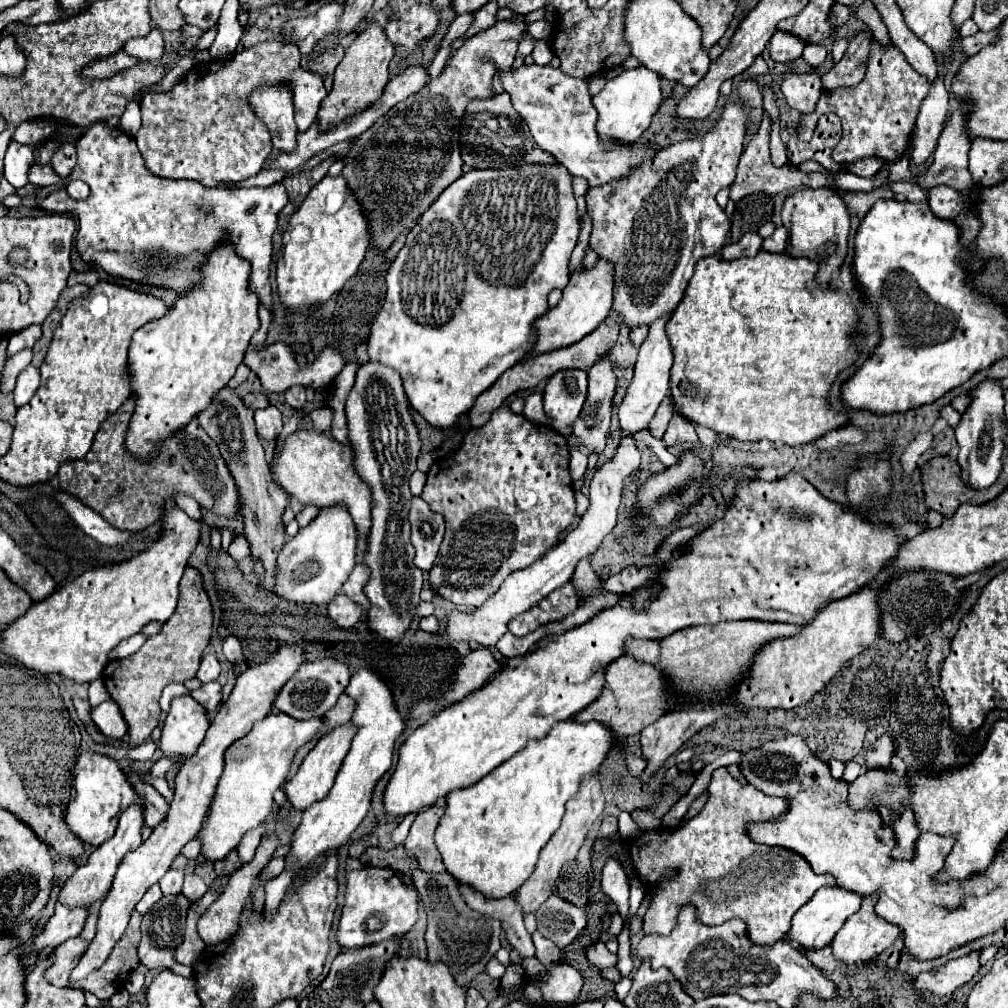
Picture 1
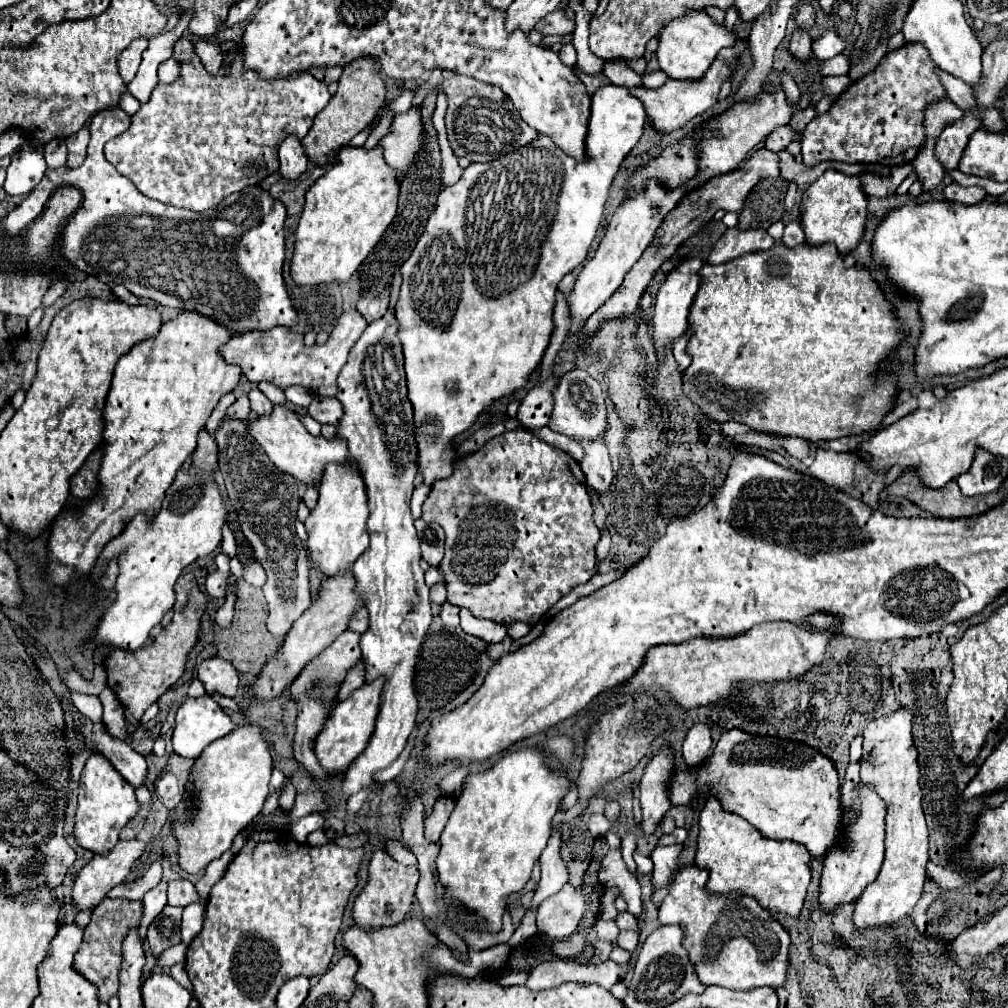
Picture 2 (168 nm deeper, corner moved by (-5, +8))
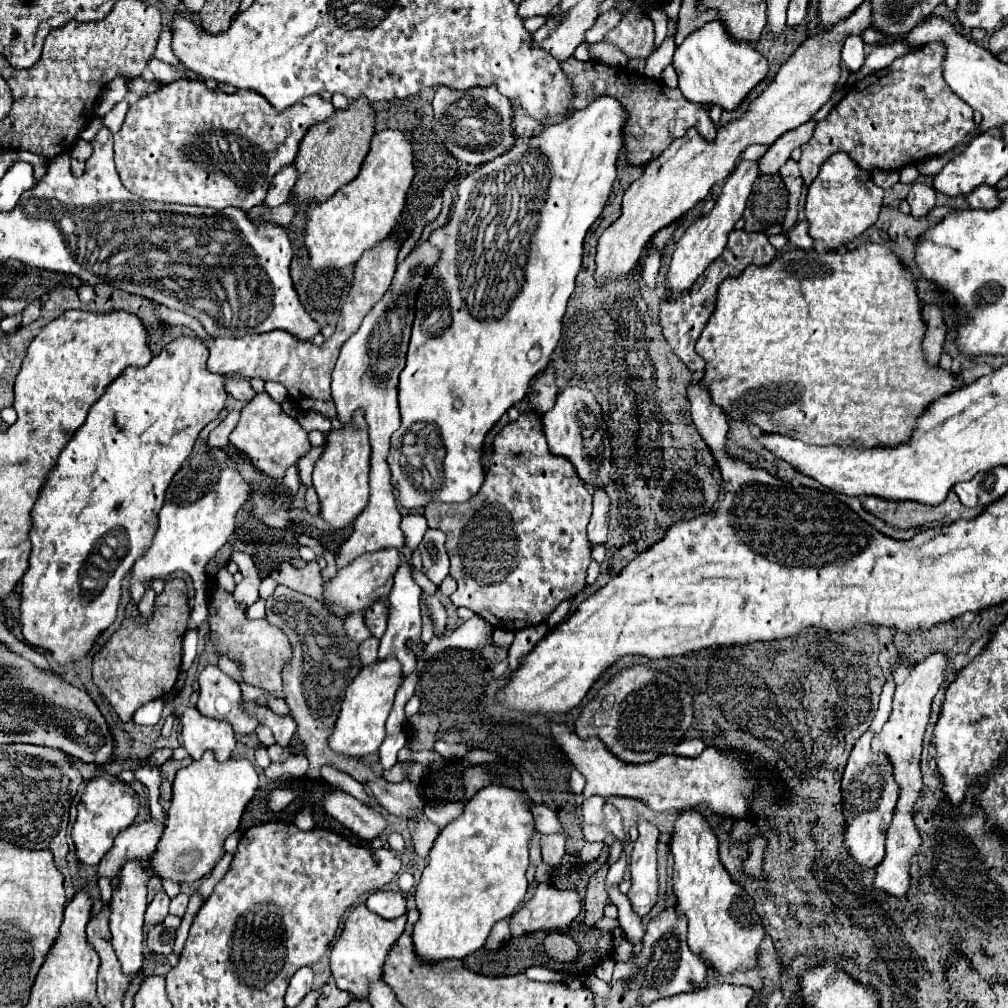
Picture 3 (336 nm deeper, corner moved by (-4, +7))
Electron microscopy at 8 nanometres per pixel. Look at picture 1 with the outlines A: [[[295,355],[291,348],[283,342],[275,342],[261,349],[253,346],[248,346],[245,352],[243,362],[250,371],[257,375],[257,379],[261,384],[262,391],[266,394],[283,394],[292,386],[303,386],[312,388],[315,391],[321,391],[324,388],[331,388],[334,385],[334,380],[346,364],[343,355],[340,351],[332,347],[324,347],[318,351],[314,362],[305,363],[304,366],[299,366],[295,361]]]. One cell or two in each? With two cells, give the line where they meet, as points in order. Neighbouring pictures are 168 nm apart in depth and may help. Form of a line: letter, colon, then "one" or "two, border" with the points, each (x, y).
A: one

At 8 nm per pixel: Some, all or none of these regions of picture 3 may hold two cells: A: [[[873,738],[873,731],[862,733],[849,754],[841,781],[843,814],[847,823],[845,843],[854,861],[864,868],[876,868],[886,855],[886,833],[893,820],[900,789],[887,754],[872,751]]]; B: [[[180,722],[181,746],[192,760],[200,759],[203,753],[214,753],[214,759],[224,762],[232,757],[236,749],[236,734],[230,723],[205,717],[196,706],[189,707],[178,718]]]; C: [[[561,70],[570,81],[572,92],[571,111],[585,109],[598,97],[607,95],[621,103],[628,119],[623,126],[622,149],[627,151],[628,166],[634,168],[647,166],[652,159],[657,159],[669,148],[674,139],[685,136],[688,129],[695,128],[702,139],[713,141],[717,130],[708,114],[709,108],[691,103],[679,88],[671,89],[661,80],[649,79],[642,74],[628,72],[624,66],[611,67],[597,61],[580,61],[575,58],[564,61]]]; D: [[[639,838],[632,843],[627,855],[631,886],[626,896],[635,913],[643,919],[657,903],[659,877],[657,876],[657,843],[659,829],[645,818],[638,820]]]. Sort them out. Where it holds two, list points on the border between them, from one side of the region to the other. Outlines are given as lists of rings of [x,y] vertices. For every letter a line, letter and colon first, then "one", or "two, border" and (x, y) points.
A: one
B: one
C: one
D: one

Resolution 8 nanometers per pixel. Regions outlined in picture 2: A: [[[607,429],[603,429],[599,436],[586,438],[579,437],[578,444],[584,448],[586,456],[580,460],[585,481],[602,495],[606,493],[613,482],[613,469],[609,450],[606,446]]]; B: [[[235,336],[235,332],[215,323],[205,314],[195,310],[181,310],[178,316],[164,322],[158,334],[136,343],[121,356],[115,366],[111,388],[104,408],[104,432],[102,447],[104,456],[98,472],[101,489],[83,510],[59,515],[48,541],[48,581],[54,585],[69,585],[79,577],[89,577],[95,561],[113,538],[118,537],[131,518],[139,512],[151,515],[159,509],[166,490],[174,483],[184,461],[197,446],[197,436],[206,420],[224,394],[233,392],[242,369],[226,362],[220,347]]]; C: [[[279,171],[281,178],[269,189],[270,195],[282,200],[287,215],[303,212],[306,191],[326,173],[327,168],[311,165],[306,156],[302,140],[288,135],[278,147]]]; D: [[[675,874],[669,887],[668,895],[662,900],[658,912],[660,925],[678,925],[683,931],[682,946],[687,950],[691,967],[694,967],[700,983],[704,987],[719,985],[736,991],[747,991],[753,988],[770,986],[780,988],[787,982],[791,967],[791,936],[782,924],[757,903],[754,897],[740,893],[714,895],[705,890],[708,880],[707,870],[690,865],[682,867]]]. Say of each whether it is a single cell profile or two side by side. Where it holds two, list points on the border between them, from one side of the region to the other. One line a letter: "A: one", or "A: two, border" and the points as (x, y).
A: one
B: one
C: two, border (310, 164), (305, 171), (294, 179), (282, 179)
D: one

